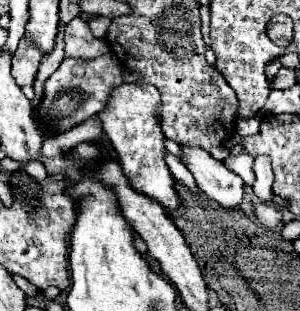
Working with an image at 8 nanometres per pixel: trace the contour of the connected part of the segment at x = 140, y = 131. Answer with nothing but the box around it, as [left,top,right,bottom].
[100,84,178,212]

